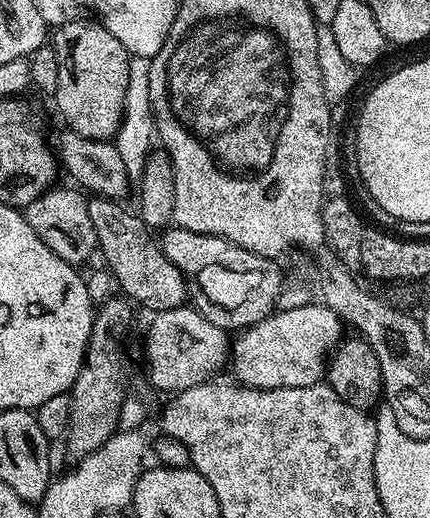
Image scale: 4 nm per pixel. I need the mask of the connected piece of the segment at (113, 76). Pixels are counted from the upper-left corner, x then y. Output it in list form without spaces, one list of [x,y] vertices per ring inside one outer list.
[[[85,17],[73,19],[57,28],[52,35],[56,57],[60,57],[60,85],[56,85],[53,102],[58,102],[58,111],[67,128],[85,139],[113,140],[121,127],[125,113],[125,94],[128,92],[129,63],[132,58],[127,44],[116,41],[101,22],[89,23]]]

